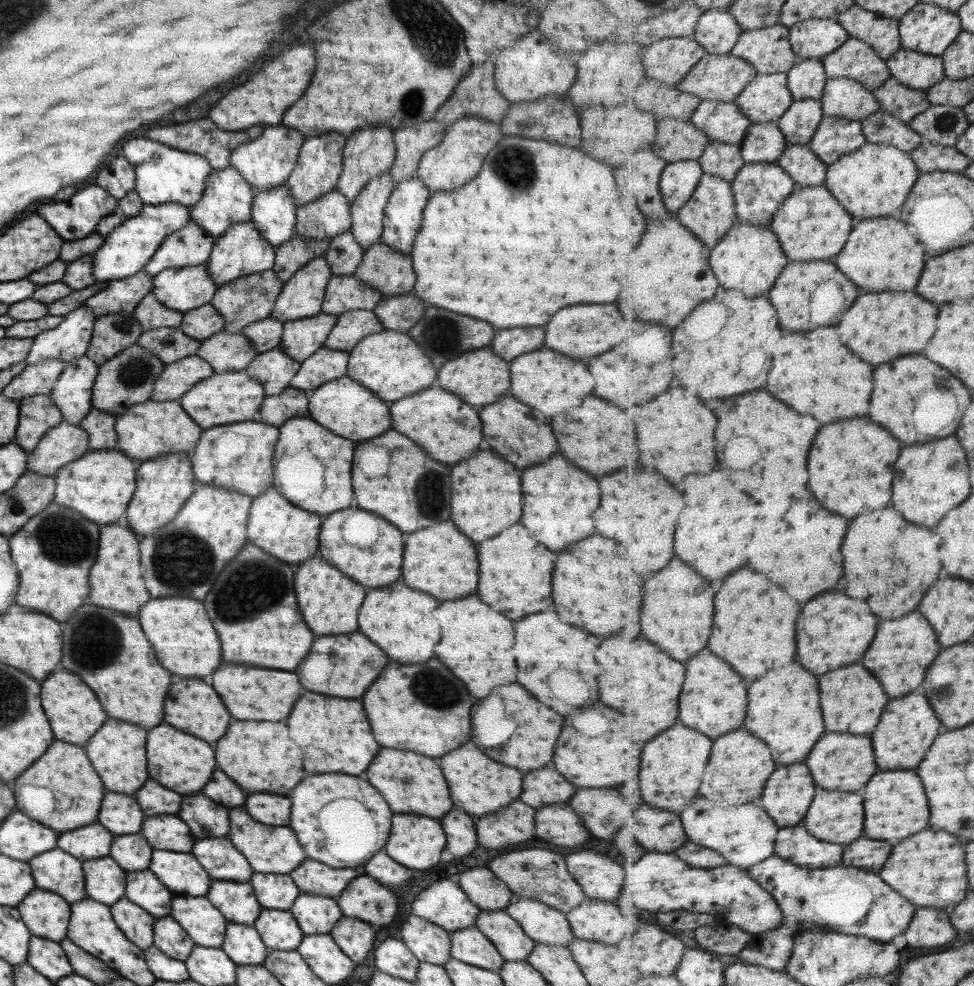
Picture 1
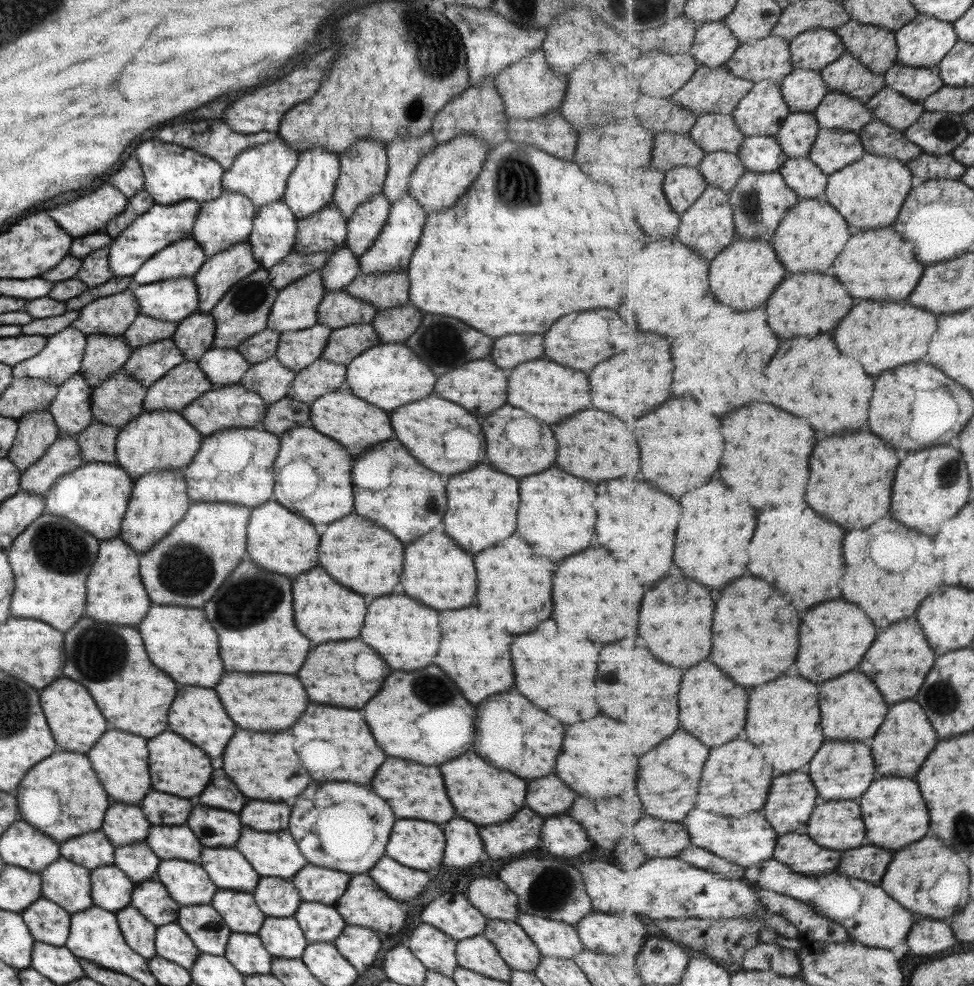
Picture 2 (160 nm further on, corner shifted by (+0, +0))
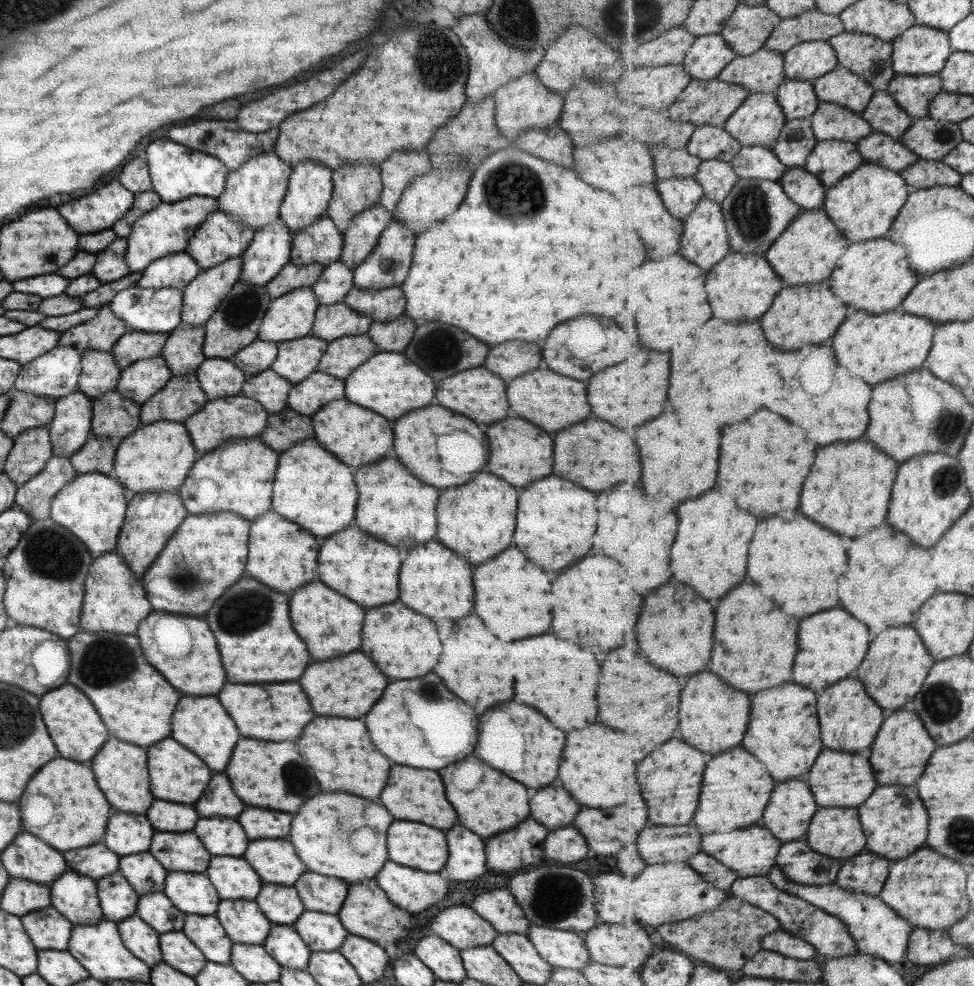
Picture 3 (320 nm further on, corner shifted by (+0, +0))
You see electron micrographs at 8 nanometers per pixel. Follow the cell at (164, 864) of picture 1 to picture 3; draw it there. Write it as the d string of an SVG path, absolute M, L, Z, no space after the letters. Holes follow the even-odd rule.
M166 872L162 892L185 915L215 915L220 901L204 873Z

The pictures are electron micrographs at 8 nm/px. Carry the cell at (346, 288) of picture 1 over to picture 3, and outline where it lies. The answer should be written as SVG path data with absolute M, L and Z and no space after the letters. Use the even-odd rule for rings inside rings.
M342 302L318 306L314 315L309 335L327 343L343 336L366 334L373 322L368 316L351 310Z

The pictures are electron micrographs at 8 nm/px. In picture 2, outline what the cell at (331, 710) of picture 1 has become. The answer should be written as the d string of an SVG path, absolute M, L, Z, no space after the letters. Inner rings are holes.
M309 704L307 710L303 712L303 716L297 720L297 724L291 730L293 730L293 736L295 736L295 754L299 752L301 744L305 744L309 740L325 740L325 742L329 742L329 744L333 744L337 748L341 766L337 770L333 770L333 772L311 772L311 770L307 770L307 774L311 774L311 778L315 778L315 780L323 780L323 782L355 782L355 784L367 786L371 782L373 774L375 774L375 768L379 768L383 764L383 760L385 760L385 754L375 746L367 724L363 722L363 718L355 710L343 710L343 708L329 708L329 706Z

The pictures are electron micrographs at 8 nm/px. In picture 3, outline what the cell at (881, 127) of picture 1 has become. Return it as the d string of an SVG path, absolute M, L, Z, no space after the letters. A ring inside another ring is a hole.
M874 130L858 142L858 149L863 155L864 163L879 164L895 171L904 171L909 165L920 159L910 148L892 136Z

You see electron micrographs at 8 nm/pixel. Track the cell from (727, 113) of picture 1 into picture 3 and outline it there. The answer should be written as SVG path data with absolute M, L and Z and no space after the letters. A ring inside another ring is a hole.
M703 124L695 129L687 149L702 160L719 159L732 163L743 145L724 127Z

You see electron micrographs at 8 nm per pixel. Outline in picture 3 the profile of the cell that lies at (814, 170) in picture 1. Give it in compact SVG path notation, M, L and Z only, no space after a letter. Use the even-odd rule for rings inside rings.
M791 166L786 169L779 182L787 196L806 210L818 210L825 205L827 188L803 166Z

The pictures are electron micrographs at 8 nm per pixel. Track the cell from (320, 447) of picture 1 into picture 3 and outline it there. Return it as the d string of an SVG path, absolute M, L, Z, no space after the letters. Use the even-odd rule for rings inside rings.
M314 438L296 442L279 454L270 510L314 537L325 539L350 526L354 522L357 496L353 470L339 462Z

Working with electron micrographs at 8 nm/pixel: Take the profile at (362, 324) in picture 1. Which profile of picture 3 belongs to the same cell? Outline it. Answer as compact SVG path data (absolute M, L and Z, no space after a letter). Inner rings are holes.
M366 334L336 338L328 343L317 363L316 372L343 381L351 371L375 353L375 346Z

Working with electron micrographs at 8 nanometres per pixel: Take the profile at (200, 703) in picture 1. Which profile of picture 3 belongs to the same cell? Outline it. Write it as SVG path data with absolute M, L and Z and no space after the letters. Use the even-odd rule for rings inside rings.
M183 696L177 702L177 708L171 718L171 738L175 742L179 742L181 746L185 746L187 750L191 750L199 760L203 760L209 770L223 772L231 758L231 750L233 750L235 742L239 740L239 734L237 734L235 724L231 722L231 718L225 714L221 704L217 702L217 698Z

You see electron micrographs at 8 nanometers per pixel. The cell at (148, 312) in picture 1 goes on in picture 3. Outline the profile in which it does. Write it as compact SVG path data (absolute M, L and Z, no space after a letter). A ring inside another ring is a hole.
M126 330L110 350L111 356L119 371L131 365L132 362L157 356L162 351L168 333L137 332Z

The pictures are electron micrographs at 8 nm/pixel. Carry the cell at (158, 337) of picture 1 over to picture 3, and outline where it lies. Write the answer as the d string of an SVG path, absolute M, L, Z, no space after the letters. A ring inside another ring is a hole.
M158 354L152 358L132 362L120 371L115 390L121 398L125 396L127 401L141 406L147 403L147 399L159 393L169 379L171 373L167 371L163 357Z

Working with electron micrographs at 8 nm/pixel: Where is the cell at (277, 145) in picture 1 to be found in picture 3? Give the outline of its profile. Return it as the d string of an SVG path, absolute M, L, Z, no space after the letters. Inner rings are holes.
M273 149L250 158L245 165L226 174L223 192L216 198L218 209L231 220L244 222L254 231L275 222L278 219L278 210L286 193L291 170L292 168L283 163Z

